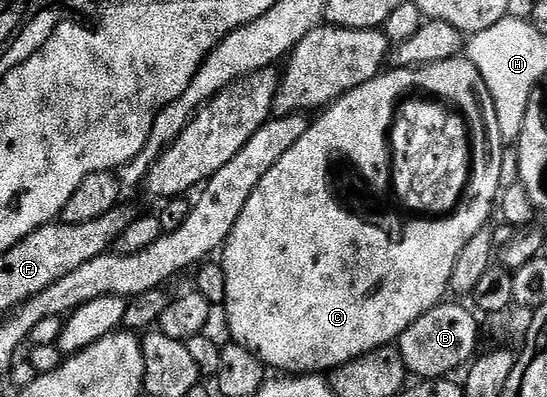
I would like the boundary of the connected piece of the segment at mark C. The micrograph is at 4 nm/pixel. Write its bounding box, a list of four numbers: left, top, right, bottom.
[222,58,494,374]

